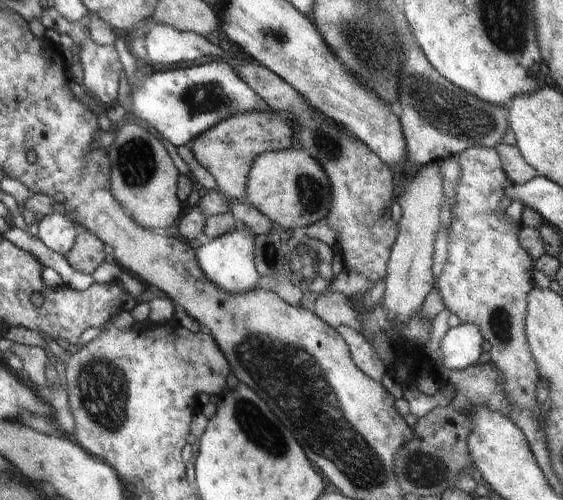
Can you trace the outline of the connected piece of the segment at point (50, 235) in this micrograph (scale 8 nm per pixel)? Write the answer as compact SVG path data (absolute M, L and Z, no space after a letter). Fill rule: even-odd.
M61 213L45 215L43 220L37 223L37 237L52 251L65 256L72 250L73 242L76 242L73 223L69 217Z

